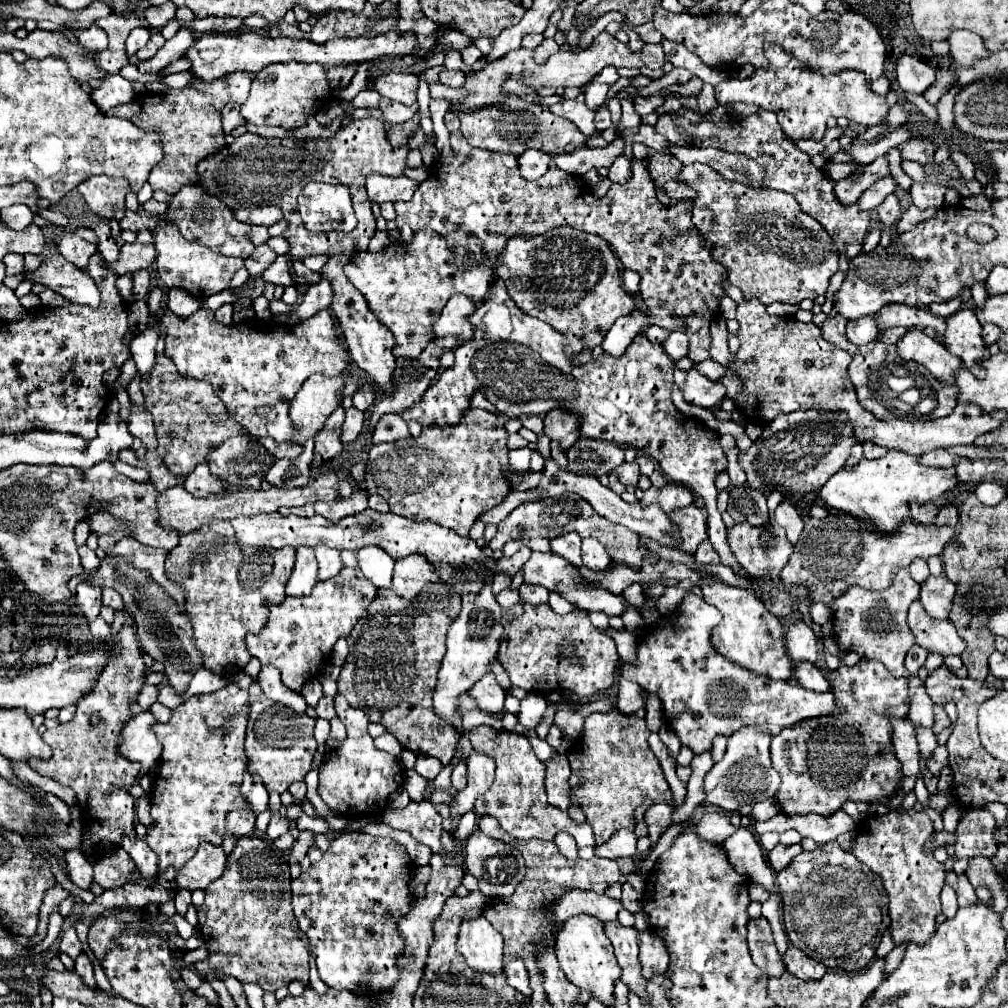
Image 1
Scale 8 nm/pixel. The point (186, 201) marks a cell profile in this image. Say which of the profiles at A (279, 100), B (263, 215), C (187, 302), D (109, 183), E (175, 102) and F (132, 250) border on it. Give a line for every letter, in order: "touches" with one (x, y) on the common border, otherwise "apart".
A: apart
B: touches (240, 220)
C: apart
D: apart
E: touches (184, 186)
F: apart

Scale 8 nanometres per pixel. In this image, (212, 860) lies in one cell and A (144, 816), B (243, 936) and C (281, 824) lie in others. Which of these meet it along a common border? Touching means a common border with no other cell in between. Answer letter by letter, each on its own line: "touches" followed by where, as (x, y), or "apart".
A: apart
B: touches (220, 876)
C: apart

